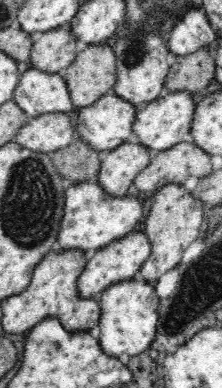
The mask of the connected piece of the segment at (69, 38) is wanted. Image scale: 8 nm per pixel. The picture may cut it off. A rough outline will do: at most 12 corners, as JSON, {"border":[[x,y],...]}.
{"border":[[70,22],[38,33],[31,63],[62,72],[78,40]]}

